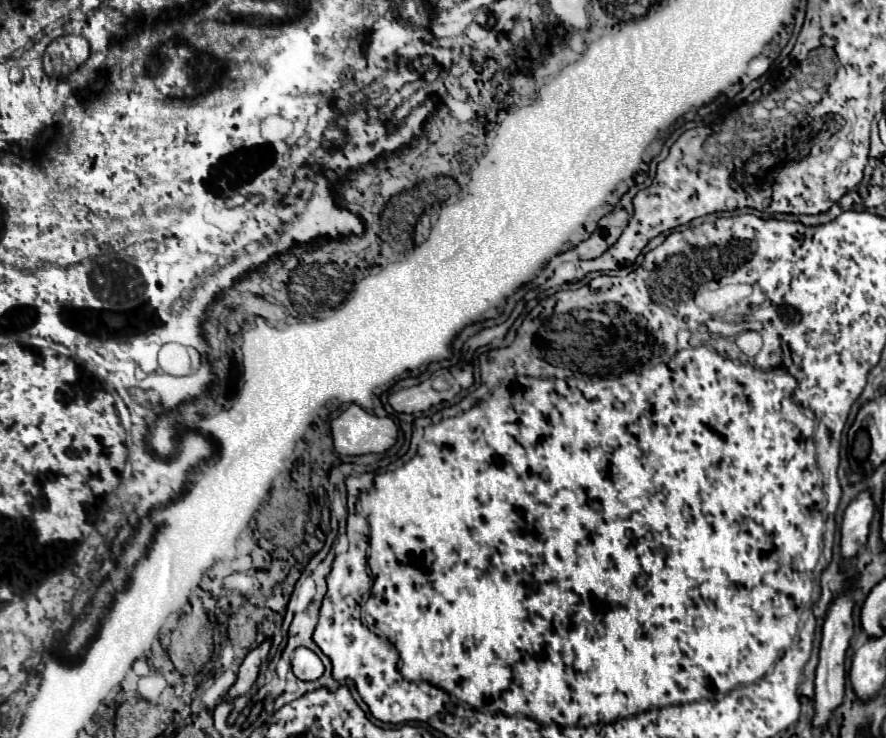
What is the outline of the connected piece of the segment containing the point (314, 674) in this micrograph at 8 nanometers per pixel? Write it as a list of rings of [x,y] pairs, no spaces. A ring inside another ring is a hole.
[[[297,648],[291,664],[293,664],[293,672],[299,680],[317,680],[323,674],[323,662],[309,648]]]

